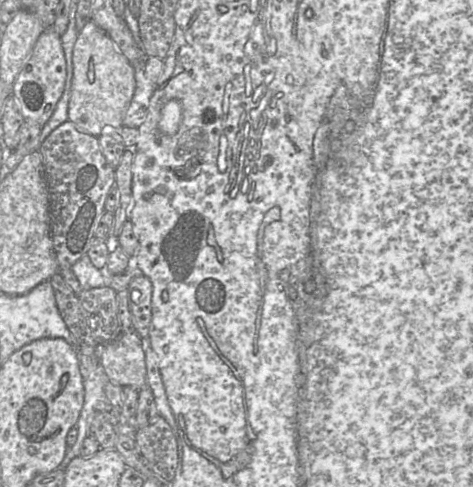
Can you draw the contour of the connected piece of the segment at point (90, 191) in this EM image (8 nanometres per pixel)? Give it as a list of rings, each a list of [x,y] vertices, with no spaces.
[[[70,120],[54,129],[42,142],[39,152],[42,155],[45,178],[49,191],[49,220],[53,248],[59,268],[69,268],[87,255],[95,238],[95,231],[105,213],[105,200],[110,188],[115,185],[115,168],[102,154],[98,137],[79,130]]]

